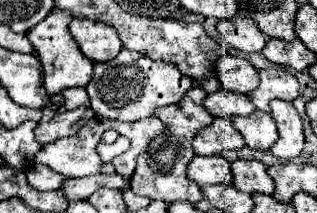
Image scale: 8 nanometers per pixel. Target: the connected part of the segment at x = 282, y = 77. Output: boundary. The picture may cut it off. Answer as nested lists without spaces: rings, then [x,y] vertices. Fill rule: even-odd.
[[[278,67],[262,69],[260,71],[260,85],[250,95],[256,109],[260,109],[264,113],[270,113],[268,103],[272,99],[294,101],[296,97],[298,97],[298,81],[296,81],[296,77],[290,75],[284,69],[278,69]]]

